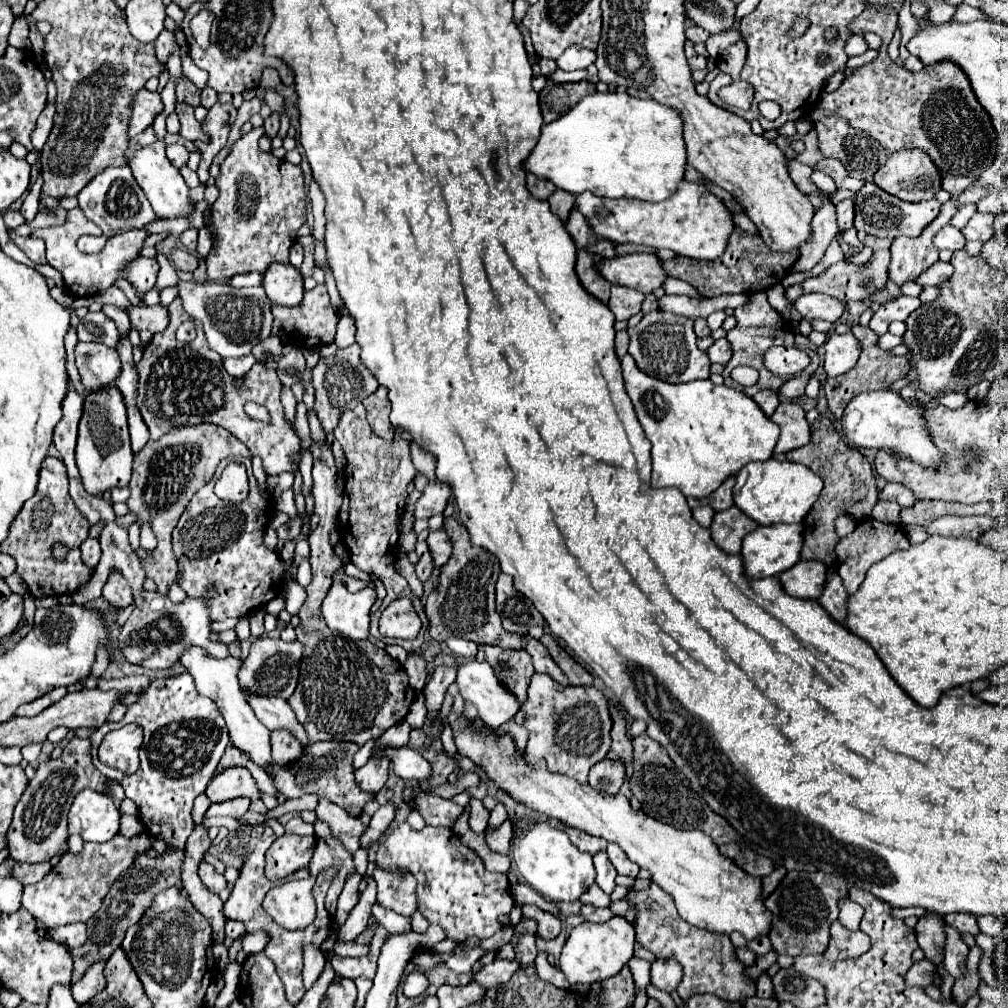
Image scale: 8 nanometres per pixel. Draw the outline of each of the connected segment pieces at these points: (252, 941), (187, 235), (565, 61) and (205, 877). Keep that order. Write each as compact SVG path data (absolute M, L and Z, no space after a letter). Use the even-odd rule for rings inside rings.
M256 930L256 932L248 932L242 940L242 950L250 956L256 952L262 952L266 948L266 944L270 942L270 936L266 930Z
M188 228L180 234L180 240L184 244L184 248L188 248L190 252L196 252L196 238L198 238L198 230L196 228Z
M570 46L568 50L564 50L556 64L560 70L564 72L570 72L570 70L580 70L580 68L588 68L590 64L594 64L594 58L596 54L592 50L586 50L582 46Z
M200 864L198 876L200 876L200 880L204 882L204 886L206 886L210 892L214 892L214 894L218 894L220 890L226 888L226 878L224 878L222 874L218 874L218 872L214 870L214 866L210 866L210 864Z

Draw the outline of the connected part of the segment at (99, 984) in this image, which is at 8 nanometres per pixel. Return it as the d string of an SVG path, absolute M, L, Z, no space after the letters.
M98 962L98 964L90 966L90 968L86 970L86 974L84 974L76 984L72 984L70 992L72 992L72 998L78 1002L78 1006L86 1004L90 998L94 998L94 996L106 986L104 964L106 964L106 962Z

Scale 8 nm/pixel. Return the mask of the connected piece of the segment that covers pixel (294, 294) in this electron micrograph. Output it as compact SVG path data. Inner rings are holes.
M274 262L264 272L262 286L272 304L278 306L298 306L304 294L304 278L292 264Z

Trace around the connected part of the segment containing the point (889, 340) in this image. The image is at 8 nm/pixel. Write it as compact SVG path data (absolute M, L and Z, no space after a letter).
M887 332L879 337L878 346L883 350L892 350L896 346L902 344L902 341L902 336L896 336Z

